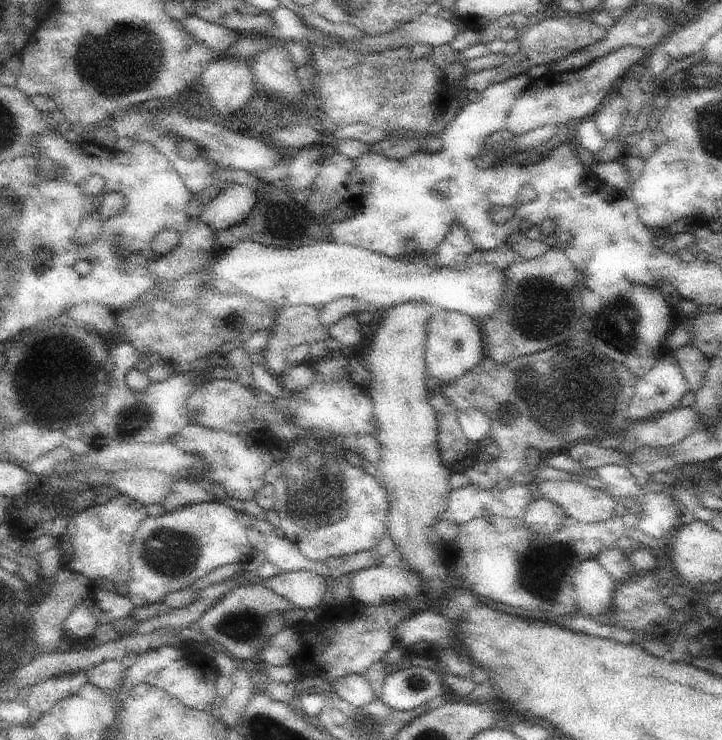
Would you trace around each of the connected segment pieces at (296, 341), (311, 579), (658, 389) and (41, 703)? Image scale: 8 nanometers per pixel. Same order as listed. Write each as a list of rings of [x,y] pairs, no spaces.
[[[291,305],[279,312],[263,352],[264,365],[270,374],[280,378],[290,369],[288,354],[296,346],[322,342],[329,337],[329,326],[320,321],[320,312],[320,308],[310,305]]]
[[[312,570],[281,571],[270,580],[264,578],[262,585],[304,610],[319,606],[329,591],[325,578]]]
[[[667,350],[650,372],[636,378],[634,398],[628,406],[628,418],[631,423],[636,423],[646,421],[655,412],[666,414],[676,408],[688,391],[688,382],[673,351]]]
[[[86,672],[62,674],[50,680],[42,680],[30,688],[31,692],[24,702],[34,715],[42,716],[50,712],[60,700],[77,694],[86,682],[89,682]]]

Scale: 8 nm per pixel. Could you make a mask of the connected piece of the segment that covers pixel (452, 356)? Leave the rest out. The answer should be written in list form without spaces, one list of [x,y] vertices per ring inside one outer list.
[[[435,310],[430,320],[425,351],[430,380],[436,380],[436,384],[450,384],[478,366],[484,360],[483,338],[482,322],[478,319],[460,312]]]

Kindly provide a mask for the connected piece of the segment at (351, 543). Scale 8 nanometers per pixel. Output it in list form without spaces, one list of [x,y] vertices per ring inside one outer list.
[[[310,429],[310,436],[302,436],[287,442],[286,459],[277,465],[278,479],[273,484],[275,493],[274,510],[280,517],[280,527],[285,540],[294,544],[308,560],[326,564],[330,559],[346,558],[360,552],[376,549],[388,532],[389,497],[381,480],[369,474],[368,467],[352,466],[346,461],[346,452],[362,457],[362,446],[380,446],[375,436],[358,434],[330,434],[327,436]]]

